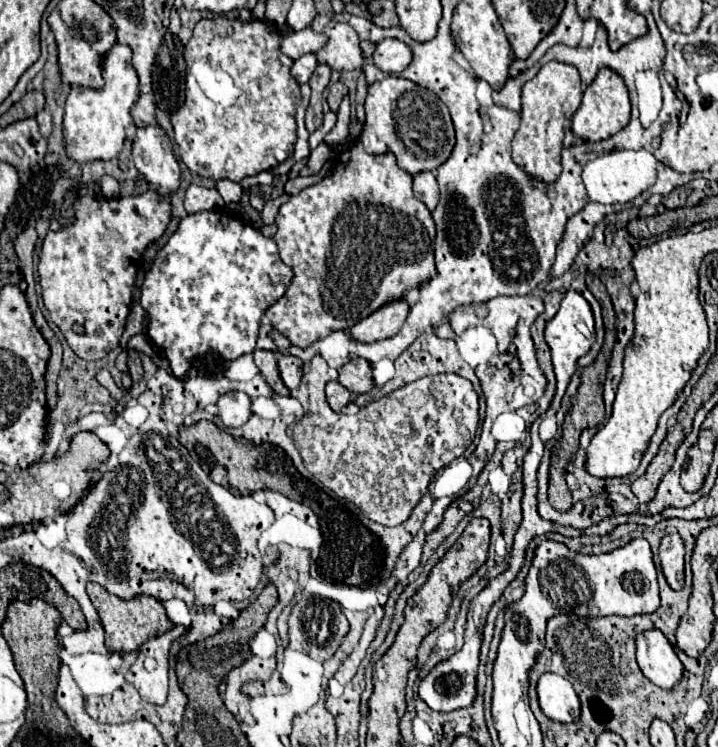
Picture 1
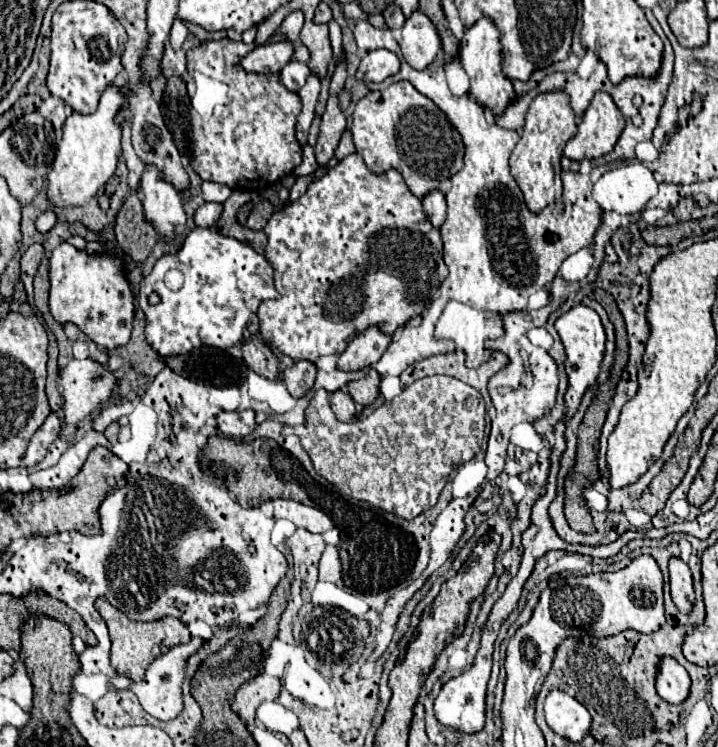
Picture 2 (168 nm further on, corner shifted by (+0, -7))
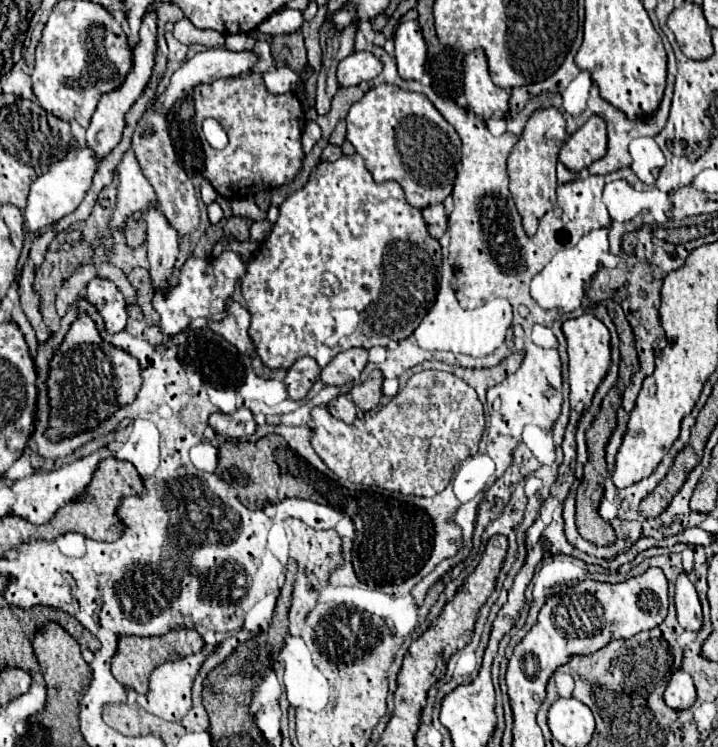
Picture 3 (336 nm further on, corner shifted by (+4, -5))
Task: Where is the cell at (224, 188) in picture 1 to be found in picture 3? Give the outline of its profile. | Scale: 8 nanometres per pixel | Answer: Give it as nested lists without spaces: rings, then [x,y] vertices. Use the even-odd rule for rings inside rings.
[[[202,181],[202,185],[200,185],[200,197],[202,197],[202,201],[206,203],[206,205],[210,205],[210,203],[214,203],[216,201],[216,197],[218,197],[218,193],[216,193],[216,189],[210,185],[210,181]]]

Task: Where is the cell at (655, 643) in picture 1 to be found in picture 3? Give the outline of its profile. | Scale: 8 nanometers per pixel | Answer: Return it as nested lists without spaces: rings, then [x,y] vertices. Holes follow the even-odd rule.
[[[678,669],[672,673],[668,687],[664,691],[664,701],[672,709],[686,709],[696,701],[696,689],[692,677],[686,671]]]

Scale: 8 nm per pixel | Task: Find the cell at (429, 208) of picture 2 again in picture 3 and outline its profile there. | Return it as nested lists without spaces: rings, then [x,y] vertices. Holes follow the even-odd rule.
[[[438,203],[438,205],[428,205],[422,209],[422,215],[424,215],[424,221],[428,225],[428,231],[432,237],[440,239],[444,233],[446,233],[446,211],[444,211],[444,205]]]

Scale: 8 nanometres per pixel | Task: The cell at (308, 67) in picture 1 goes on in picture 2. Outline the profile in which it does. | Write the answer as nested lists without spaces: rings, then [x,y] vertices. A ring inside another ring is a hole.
[[[290,61],[278,75],[280,75],[280,81],[284,83],[284,87],[288,87],[288,91],[298,91],[306,83],[310,69],[306,63]]]

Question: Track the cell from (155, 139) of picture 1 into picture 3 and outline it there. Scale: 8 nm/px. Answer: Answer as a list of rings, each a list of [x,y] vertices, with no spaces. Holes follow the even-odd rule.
[[[150,205],[150,209],[144,213],[144,221],[148,225],[146,245],[148,245],[152,285],[154,289],[162,289],[164,285],[168,285],[170,271],[176,263],[180,237],[158,205]]]

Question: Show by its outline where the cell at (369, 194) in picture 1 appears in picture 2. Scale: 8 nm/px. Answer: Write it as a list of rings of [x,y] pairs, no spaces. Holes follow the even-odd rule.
[[[352,153],[348,155],[346,159],[342,159],[336,167],[332,167],[322,179],[318,179],[316,183],[312,183],[308,187],[308,191],[292,201],[288,207],[284,207],[280,213],[272,215],[272,219],[268,221],[264,233],[268,235],[268,245],[264,249],[264,257],[268,259],[268,263],[272,265],[274,269],[274,287],[276,291],[280,293],[278,299],[270,299],[270,301],[264,301],[260,303],[258,307],[258,321],[260,321],[260,335],[266,343],[274,345],[280,353],[292,357],[294,361],[300,361],[300,359],[308,359],[312,363],[318,361],[318,357],[322,355],[340,355],[344,351],[344,347],[360,333],[364,333],[368,327],[380,327],[380,331],[384,331],[386,335],[392,335],[398,327],[406,325],[408,321],[412,321],[414,317],[420,317],[422,311],[426,309],[426,305],[438,297],[438,287],[440,283],[446,279],[448,275],[448,267],[442,259],[442,239],[440,239],[440,231],[432,227],[432,223],[428,221],[428,217],[424,215],[422,211],[422,201],[418,197],[414,197],[402,175],[396,171],[396,169],[390,169],[382,175],[376,175],[372,173],[364,159],[358,155],[358,153]]]

